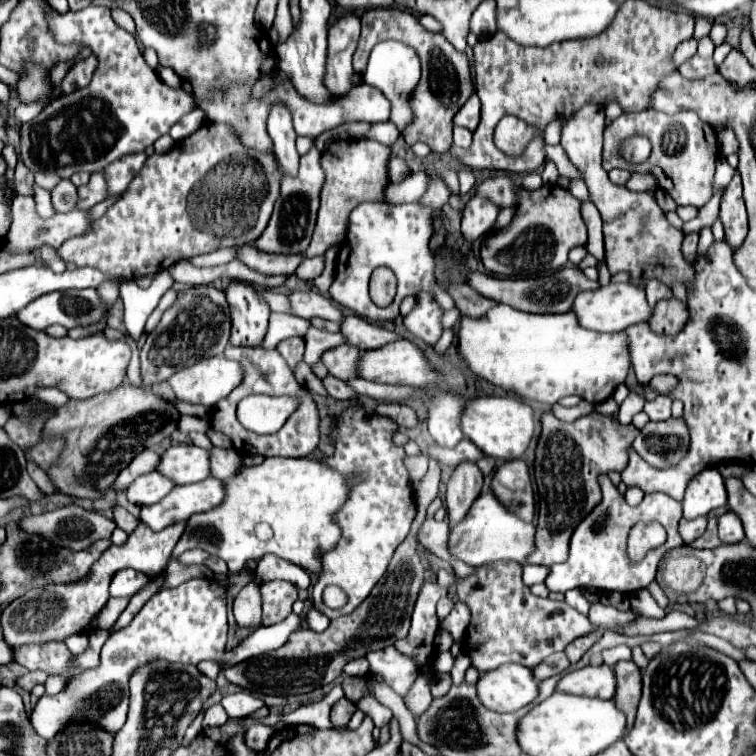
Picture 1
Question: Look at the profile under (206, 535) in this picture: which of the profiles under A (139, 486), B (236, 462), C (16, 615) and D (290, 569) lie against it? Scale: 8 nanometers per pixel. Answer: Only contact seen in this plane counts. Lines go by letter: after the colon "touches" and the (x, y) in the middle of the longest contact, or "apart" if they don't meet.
A: apart
B: touches (234, 475)
C: touches (179, 538)
D: touches (289, 560)

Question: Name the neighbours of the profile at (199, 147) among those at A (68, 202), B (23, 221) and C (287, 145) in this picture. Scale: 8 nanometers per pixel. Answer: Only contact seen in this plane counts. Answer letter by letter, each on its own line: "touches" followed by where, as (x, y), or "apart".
A: apart
B: touches (75, 236)
C: touches (277, 163)

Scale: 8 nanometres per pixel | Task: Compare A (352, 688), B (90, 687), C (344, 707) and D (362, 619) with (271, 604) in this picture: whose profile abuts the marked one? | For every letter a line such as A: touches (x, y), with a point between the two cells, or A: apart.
A: apart
B: touches (275, 622)
C: apart
D: apart

